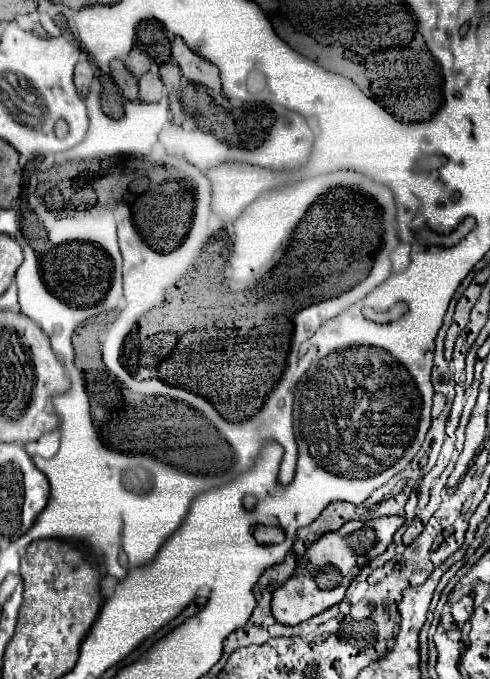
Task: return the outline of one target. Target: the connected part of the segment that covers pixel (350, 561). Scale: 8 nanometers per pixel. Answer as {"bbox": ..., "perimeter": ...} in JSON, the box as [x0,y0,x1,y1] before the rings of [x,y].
{"bbox":[272,516,406,626],"perimeter":[[[382,516],[382,518],[372,518],[372,520],[354,520],[346,522],[340,530],[328,532],[320,536],[308,550],[306,554],[298,560],[298,568],[294,576],[284,582],[282,588],[274,590],[272,598],[272,614],[278,618],[282,624],[296,626],[330,606],[338,604],[344,600],[344,594],[352,582],[354,576],[360,574],[360,570],[376,556],[380,556],[386,546],[392,542],[394,532],[406,522],[406,516]]]}

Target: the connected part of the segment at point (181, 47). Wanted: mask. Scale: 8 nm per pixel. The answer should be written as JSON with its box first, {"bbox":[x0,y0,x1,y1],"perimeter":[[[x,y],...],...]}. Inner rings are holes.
{"bbox":[172,38,220,92],"perimeter":[[[176,38],[172,42],[172,60],[180,66],[182,76],[194,84],[202,84],[212,92],[220,90],[220,78],[218,68],[204,58],[200,58],[196,52],[192,52],[182,38]]]}

